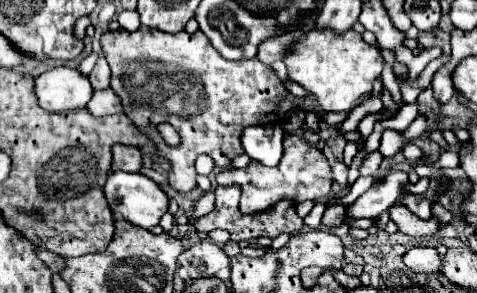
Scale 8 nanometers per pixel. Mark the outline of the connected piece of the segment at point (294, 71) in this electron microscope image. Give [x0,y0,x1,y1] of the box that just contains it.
[284,28,384,112]

